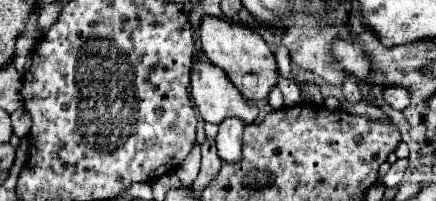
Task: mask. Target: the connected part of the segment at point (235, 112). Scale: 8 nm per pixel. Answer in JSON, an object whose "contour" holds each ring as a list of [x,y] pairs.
{"contour":[[[194,58],[192,62],[192,70],[190,70],[190,84],[192,84],[192,98],[202,114],[202,118],[206,122],[214,122],[220,124],[224,118],[228,116],[238,116],[242,118],[246,124],[254,122],[258,116],[256,108],[250,108],[244,100],[244,96],[238,92],[238,88],[230,82],[230,78],[226,76],[226,72],[222,72],[222,68],[210,64],[210,60],[202,60],[202,58]]]}

